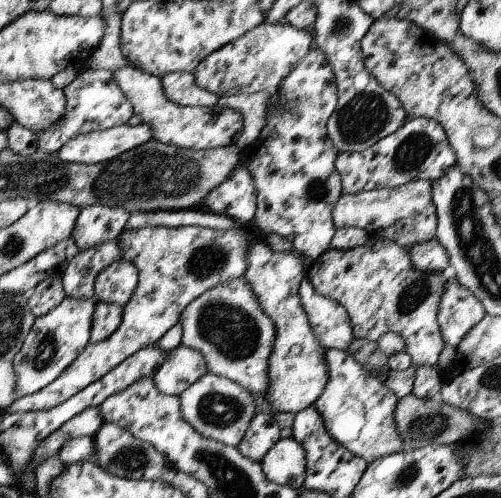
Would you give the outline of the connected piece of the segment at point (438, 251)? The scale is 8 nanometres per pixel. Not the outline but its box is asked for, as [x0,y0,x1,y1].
[409,237,450,272]

